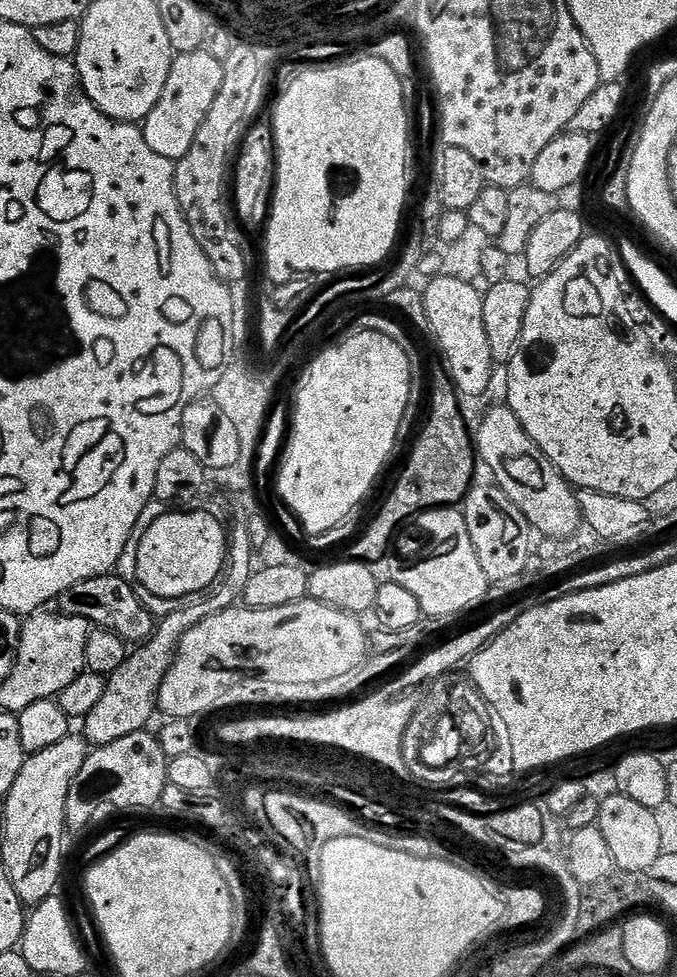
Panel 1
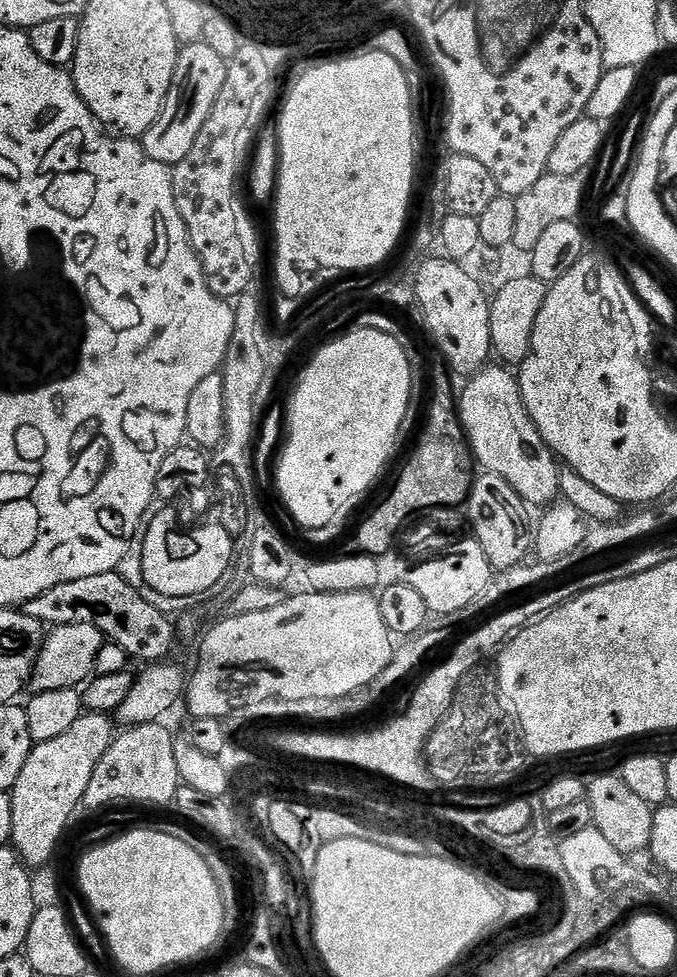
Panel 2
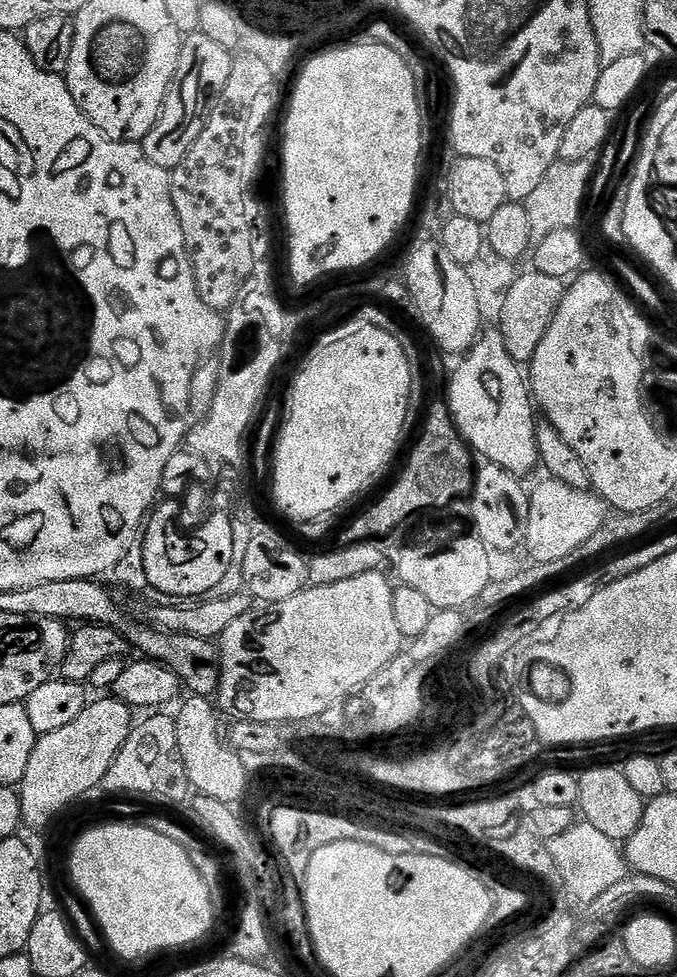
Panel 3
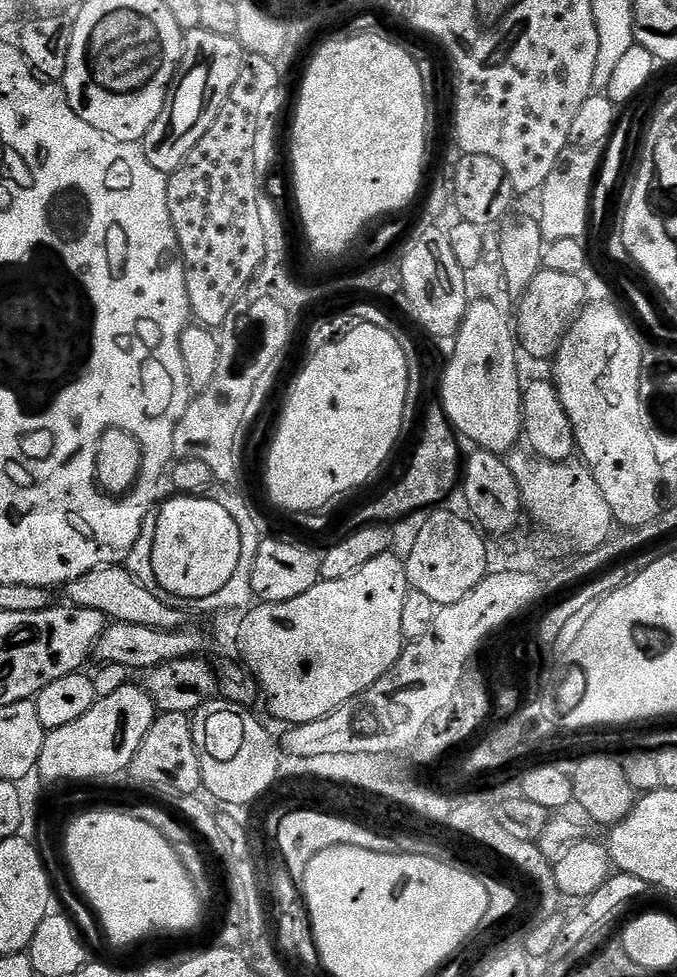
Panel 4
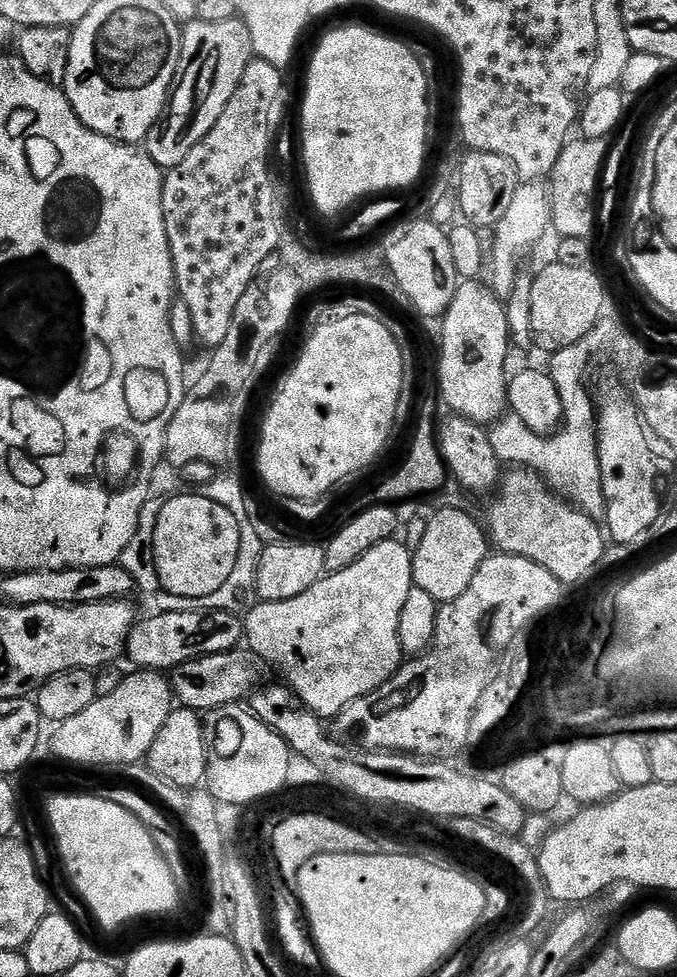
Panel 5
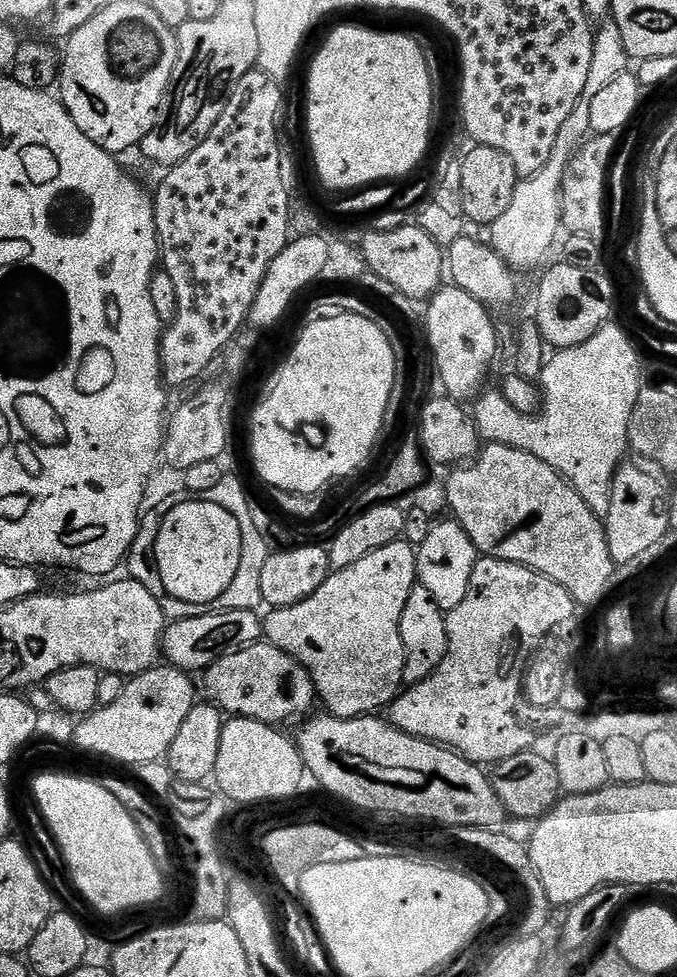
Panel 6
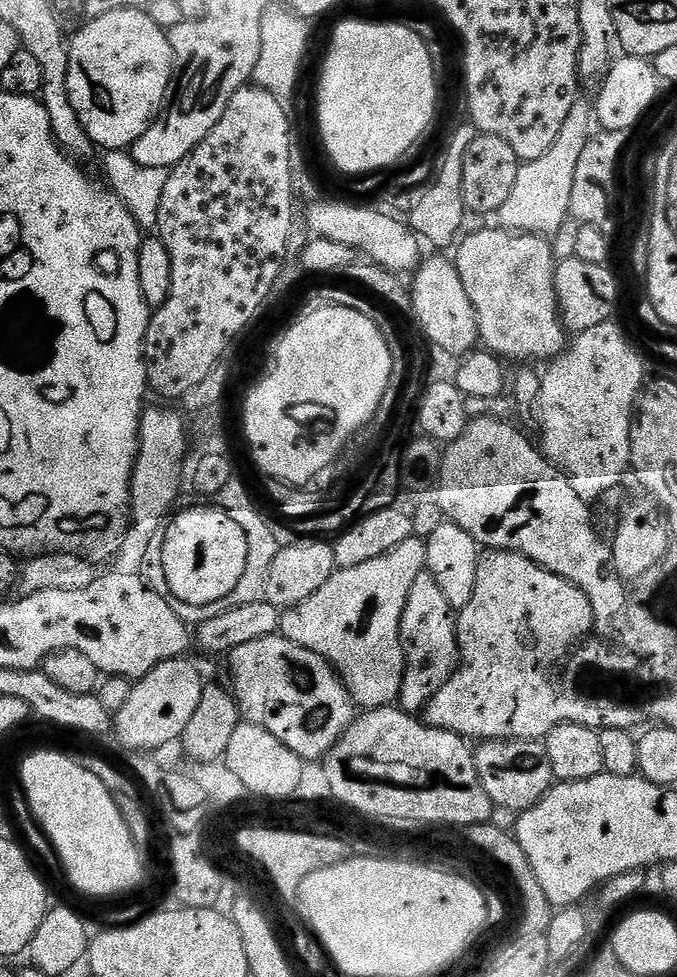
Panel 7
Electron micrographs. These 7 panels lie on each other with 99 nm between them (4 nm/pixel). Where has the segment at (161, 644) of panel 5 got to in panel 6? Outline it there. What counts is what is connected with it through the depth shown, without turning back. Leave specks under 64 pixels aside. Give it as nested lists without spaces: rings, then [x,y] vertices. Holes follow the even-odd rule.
[[[230,609],[171,622],[164,629],[162,656],[171,667],[189,674],[199,674],[217,658],[264,640],[264,620],[259,611]]]

